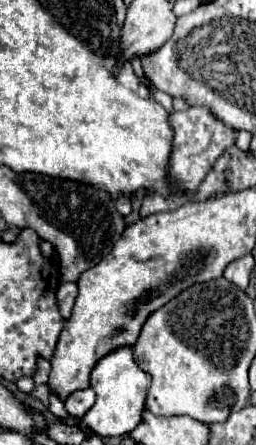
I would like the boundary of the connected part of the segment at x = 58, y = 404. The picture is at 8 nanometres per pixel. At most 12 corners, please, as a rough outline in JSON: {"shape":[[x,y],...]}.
{"shape":[[55,393],[49,395],[49,409],[65,423],[77,423],[67,415],[63,401]]}

